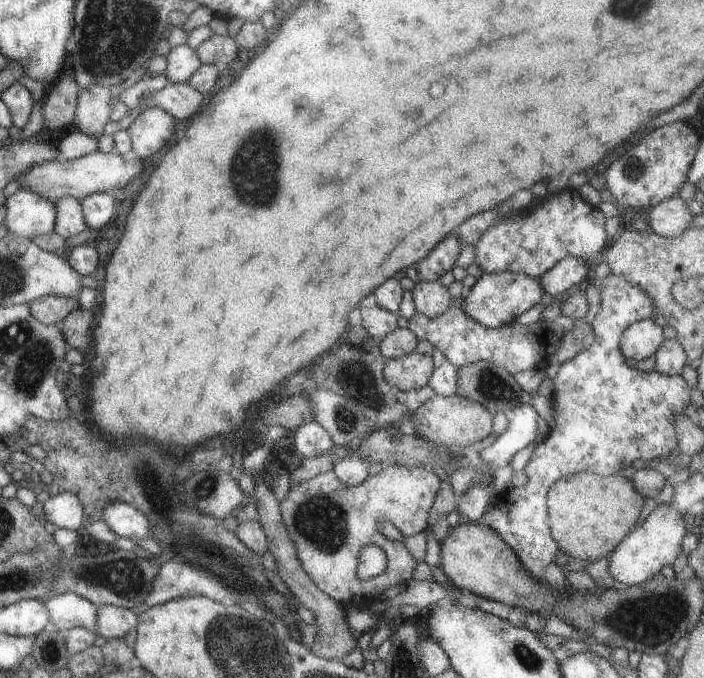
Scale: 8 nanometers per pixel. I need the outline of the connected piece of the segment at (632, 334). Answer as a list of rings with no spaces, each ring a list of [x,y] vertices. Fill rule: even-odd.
[[[652,319],[633,322],[622,333],[619,342],[624,358],[638,362],[653,357],[665,339],[662,327]]]

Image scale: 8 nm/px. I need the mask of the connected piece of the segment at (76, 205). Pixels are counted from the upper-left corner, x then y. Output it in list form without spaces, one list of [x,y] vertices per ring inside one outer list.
[[[62,197],[54,202],[57,211],[56,226],[53,231],[56,234],[68,239],[88,228],[83,217],[81,201],[74,197]]]

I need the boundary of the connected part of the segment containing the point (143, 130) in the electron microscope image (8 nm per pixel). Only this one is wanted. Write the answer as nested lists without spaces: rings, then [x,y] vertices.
[[[148,107],[127,128],[131,150],[129,155],[143,161],[169,145],[180,134],[178,121],[158,107]]]

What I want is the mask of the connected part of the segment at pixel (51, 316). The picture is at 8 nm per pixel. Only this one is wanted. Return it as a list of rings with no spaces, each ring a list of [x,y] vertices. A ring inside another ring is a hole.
[[[46,295],[30,302],[32,316],[47,325],[59,325],[78,306],[78,298],[60,295]]]

